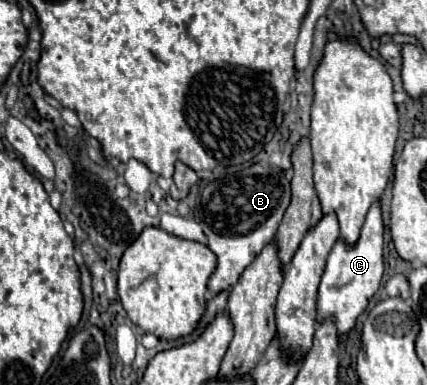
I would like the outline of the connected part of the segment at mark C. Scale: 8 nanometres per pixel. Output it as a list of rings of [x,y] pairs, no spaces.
[[[373,203],[365,223],[361,227],[361,235],[357,243],[345,243],[337,239],[333,245],[327,265],[319,283],[319,317],[321,323],[325,317],[335,317],[335,325],[339,335],[343,337],[357,321],[357,317],[367,309],[367,301],[377,293],[383,277],[383,217],[381,217],[381,203]]]

